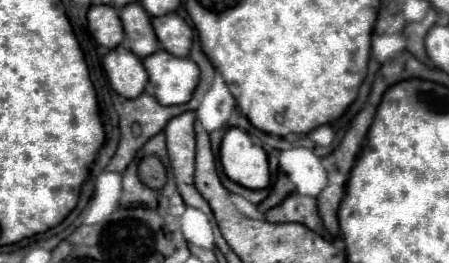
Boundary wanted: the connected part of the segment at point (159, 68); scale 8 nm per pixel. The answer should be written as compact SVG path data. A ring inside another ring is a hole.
M156 51L144 59L144 67L154 85L154 97L158 103L184 105L190 101L200 77L200 69L192 59L180 59L166 51Z

